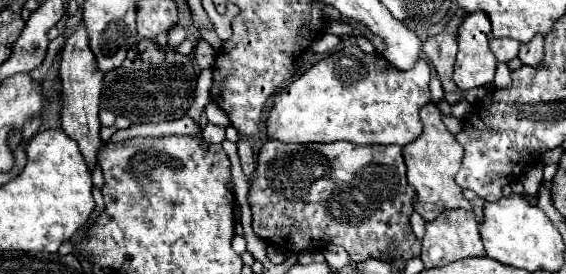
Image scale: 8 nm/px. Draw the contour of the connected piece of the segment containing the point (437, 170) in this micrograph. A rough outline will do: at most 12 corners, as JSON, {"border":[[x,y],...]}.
{"border":[[433,103],[403,149],[415,211],[473,211],[455,183],[463,159]]}

